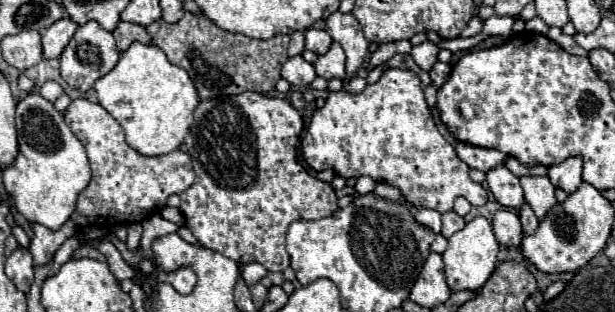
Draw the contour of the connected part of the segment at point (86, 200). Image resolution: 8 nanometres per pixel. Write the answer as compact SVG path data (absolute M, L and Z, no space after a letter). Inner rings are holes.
M86 97L74 99L70 103L64 113L64 121L86 147L92 167L92 179L88 187L80 193L74 215L58 231L50 231L44 225L32 225L34 239L30 241L30 251L34 255L34 265L48 265L58 247L68 237L72 237L76 229L88 227L92 223L108 229L108 215L110 227L140 223L150 215L162 211L166 207L166 199L172 193L182 193L194 183L192 161L186 151L176 149L158 157L140 155L126 143L124 129L118 125L118 121L104 107L100 107L98 103L90 103Z

